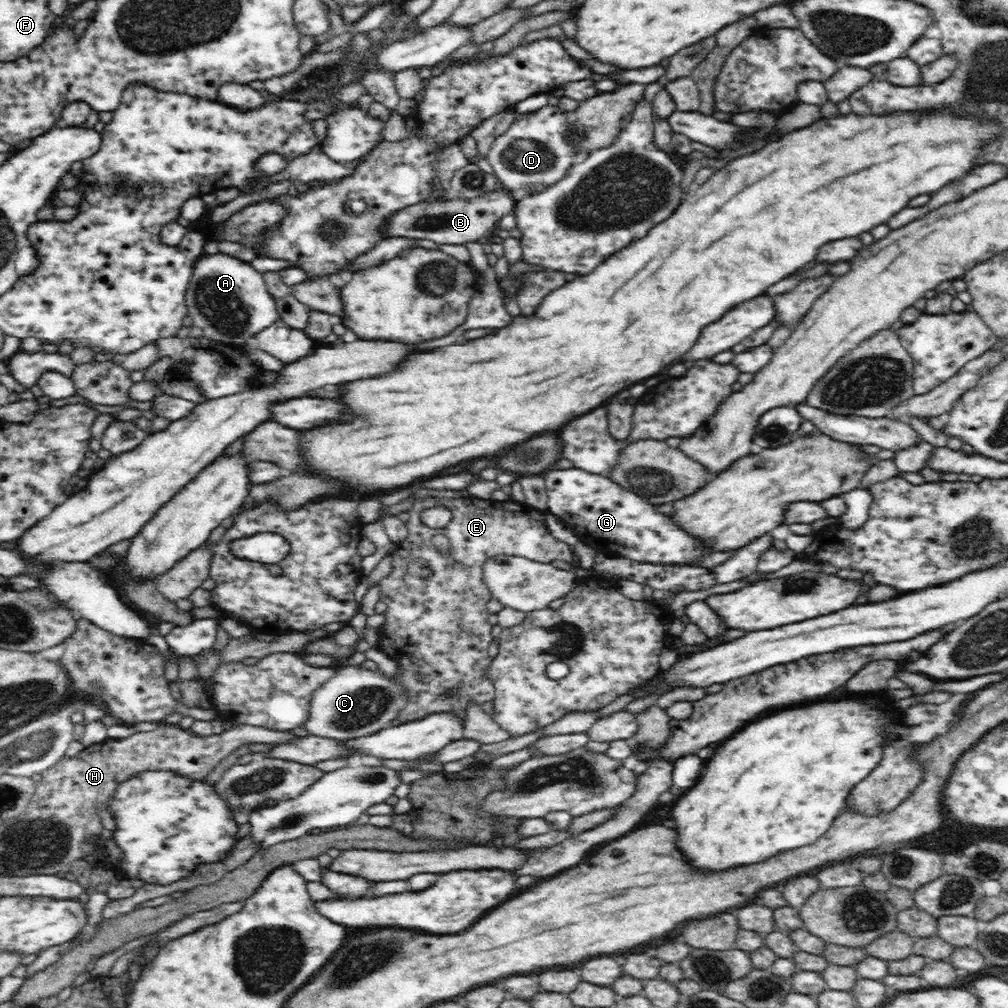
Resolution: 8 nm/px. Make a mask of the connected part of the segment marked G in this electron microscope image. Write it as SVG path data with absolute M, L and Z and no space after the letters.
M581 468L552 469L542 474L547 496L548 511L576 532L579 540L588 546L610 557L628 558L638 563L670 564L689 566L691 560L696 560L711 552L701 550L697 542L689 534L683 532L668 516L662 516L654 509L655 505L640 498L634 492L622 488L608 476L592 474Z

